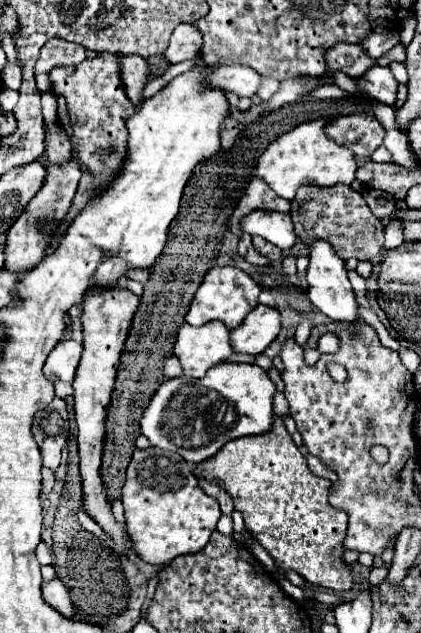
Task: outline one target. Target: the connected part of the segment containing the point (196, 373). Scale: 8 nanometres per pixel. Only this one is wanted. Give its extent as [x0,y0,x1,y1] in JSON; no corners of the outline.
[173,321,235,379]

